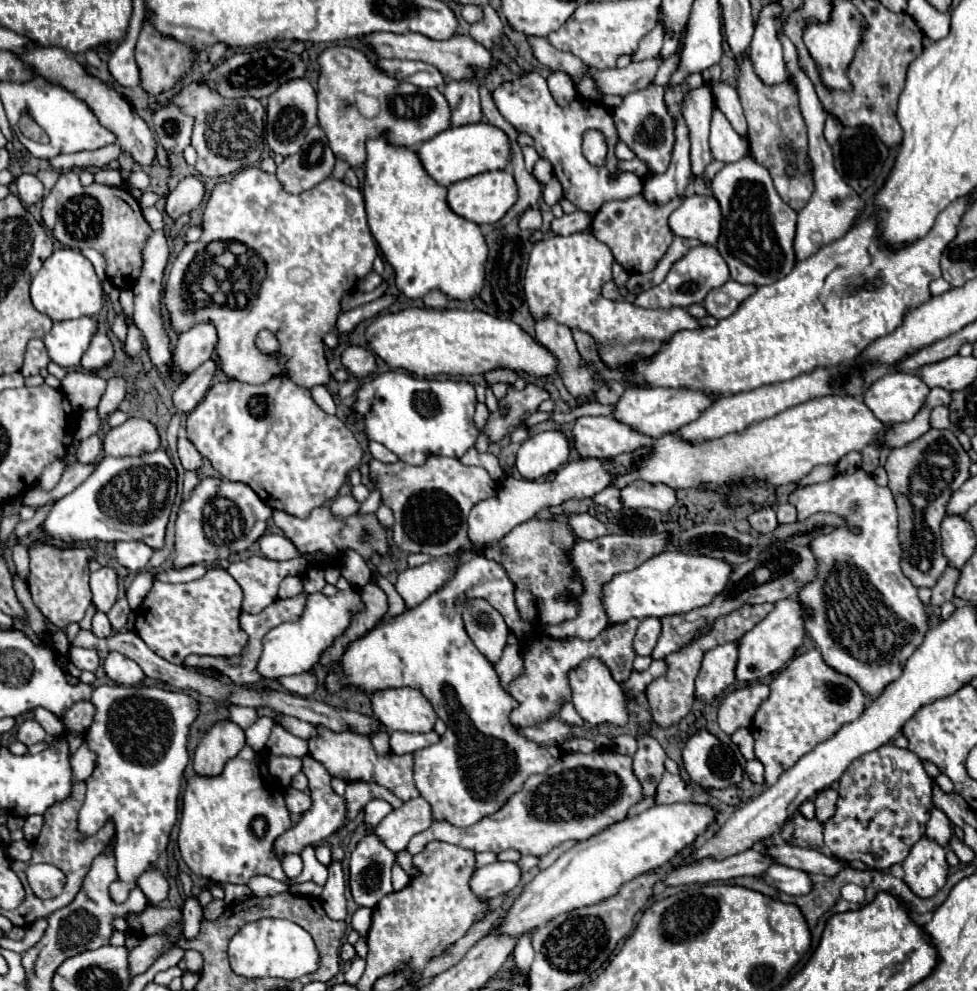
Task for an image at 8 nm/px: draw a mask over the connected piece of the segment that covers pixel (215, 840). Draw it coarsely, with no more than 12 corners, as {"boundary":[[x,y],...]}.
{"boundary":[[244,746],[188,780],[180,854],[194,874],[292,884],[272,854],[292,824],[266,758]]}

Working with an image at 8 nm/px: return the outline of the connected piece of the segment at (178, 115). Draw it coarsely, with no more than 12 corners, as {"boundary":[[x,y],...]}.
{"boundary":[[178,104],[154,112],[158,142],[168,152],[190,144],[194,118]]}

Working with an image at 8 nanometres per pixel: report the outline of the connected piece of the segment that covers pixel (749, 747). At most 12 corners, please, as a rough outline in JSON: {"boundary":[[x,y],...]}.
{"boundary":[[738,728],[732,740],[746,760],[754,758],[754,738],[748,728]]}

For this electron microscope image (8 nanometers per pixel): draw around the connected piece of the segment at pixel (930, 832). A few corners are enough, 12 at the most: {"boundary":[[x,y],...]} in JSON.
{"boundary":[[938,808],[932,810],[924,836],[948,846],[950,820]]}

